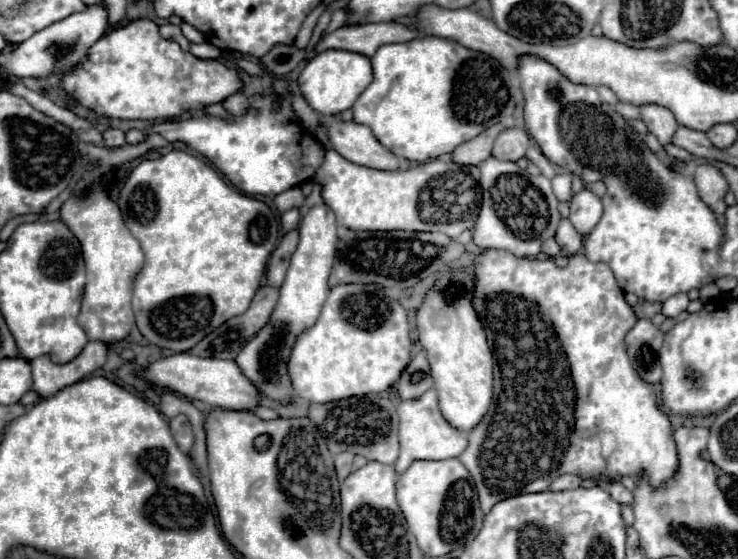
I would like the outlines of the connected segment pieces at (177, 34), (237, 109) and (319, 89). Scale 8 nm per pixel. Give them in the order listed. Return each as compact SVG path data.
M166 23L166 25L162 25L160 27L160 35L164 37L164 39L170 39L170 41L176 41L184 51L188 51L188 47L190 47L190 43L188 43L188 39L182 35L182 31L180 31L180 27L176 27L176 25L170 25L170 23Z
M236 93L236 95L232 95L226 103L222 103L228 111L232 111L232 113L242 113L242 109L246 109L246 93Z
M326 49L308 61L308 65L302 69L298 77L298 85L306 103L314 111L326 117L338 115L344 109L350 109L354 101L358 99L358 93L362 93L362 89L370 85L370 59L362 57L360 53L350 53L342 49Z

